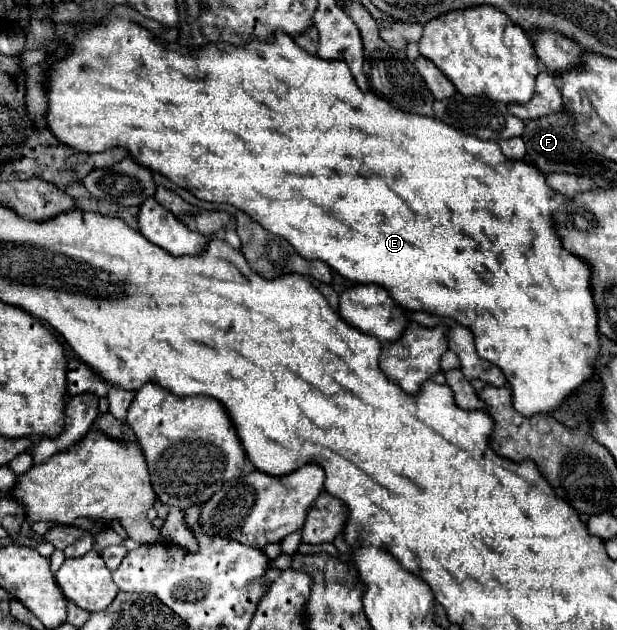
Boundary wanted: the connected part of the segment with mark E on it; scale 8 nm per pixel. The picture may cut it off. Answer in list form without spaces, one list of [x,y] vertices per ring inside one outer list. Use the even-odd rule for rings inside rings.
[[[106,17],[102,19],[102,23],[98,23],[94,29],[90,29],[86,35],[80,35],[78,41],[74,41],[72,45],[72,51],[66,59],[62,61],[56,61],[52,65],[52,69],[48,71],[48,127],[52,133],[56,133],[56,137],[78,149],[78,151],[84,151],[84,153],[96,153],[96,151],[106,151],[110,147],[126,147],[130,151],[130,155],[134,157],[134,161],[142,161],[142,165],[146,165],[148,169],[152,171],[158,171],[162,175],[166,175],[172,183],[188,189],[192,195],[196,195],[198,199],[204,199],[204,201],[212,201],[212,203],[230,203],[238,209],[242,209],[244,213],[248,213],[254,221],[258,221],[266,231],[274,233],[274,235],[280,235],[284,237],[286,241],[290,241],[290,245],[294,245],[294,249],[298,249],[298,253],[302,253],[302,257],[306,259],[320,259],[324,263],[328,263],[334,271],[338,271],[342,277],[354,281],[354,283],[374,283],[374,285],[380,285],[384,287],[386,291],[390,291],[390,295],[394,297],[394,301],[398,305],[404,305],[406,311],[426,311],[426,313],[432,313],[432,315],[438,315],[438,317],[454,317],[460,325],[468,327],[472,333],[474,333],[474,343],[476,343],[476,351],[480,355],[480,359],[486,359],[494,365],[498,365],[508,383],[510,383],[510,389],[512,389],[512,397],[514,397],[514,407],[518,413],[522,413],[524,417],[534,417],[534,415],[548,415],[548,413],[554,413],[558,407],[562,407],[564,399],[574,393],[582,383],[586,383],[590,379],[590,375],[594,375],[594,359],[600,355],[600,333],[598,333],[598,313],[596,313],[596,305],[594,305],[594,295],[592,295],[592,285],[590,285],[590,277],[592,277],[592,267],[582,259],[582,257],[576,257],[574,253],[566,251],[562,247],[562,239],[558,235],[558,229],[554,225],[554,213],[558,213],[558,209],[566,203],[566,197],[562,197],[560,193],[556,193],[554,189],[550,189],[550,185],[546,183],[546,175],[540,173],[532,163],[526,163],[526,161],[514,161],[514,159],[508,159],[496,141],[482,141],[478,137],[470,137],[470,135],[462,135],[458,129],[454,127],[448,127],[446,123],[434,119],[434,117],[418,117],[418,115],[412,115],[412,113],[402,113],[390,105],[386,105],[386,101],[382,101],[378,95],[374,95],[372,91],[360,91],[348,65],[344,61],[334,61],[334,59],[322,59],[322,57],[316,57],[316,55],[310,55],[306,53],[304,49],[300,49],[294,39],[290,35],[286,35],[284,31],[276,31],[276,39],[274,43],[260,43],[260,41],[252,41],[248,43],[246,47],[234,47],[230,43],[210,43],[210,45],[204,45],[204,47],[198,47],[198,49],[186,49],[186,47],[178,47],[178,45],[160,45],[152,39],[150,31],[144,29],[142,25],[130,21],[128,17]],[[476,277],[480,277],[488,289],[474,289],[470,287],[470,283],[476,281]]]

